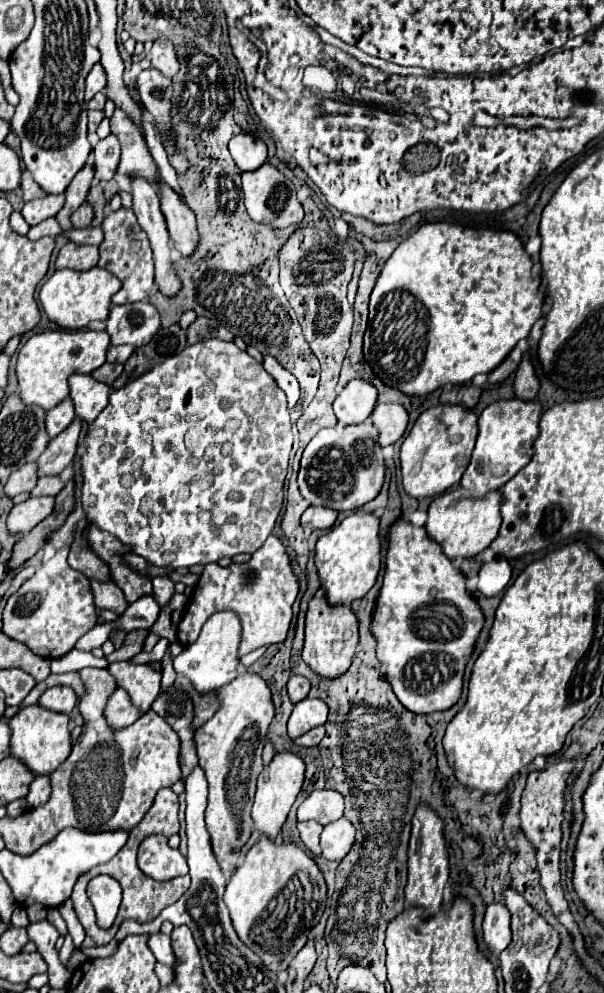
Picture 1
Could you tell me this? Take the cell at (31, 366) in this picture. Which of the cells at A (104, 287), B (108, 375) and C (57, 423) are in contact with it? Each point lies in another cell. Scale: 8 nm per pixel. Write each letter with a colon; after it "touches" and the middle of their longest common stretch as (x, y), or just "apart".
A: touches (73, 330)
B: touches (98, 367)
C: touches (57, 404)

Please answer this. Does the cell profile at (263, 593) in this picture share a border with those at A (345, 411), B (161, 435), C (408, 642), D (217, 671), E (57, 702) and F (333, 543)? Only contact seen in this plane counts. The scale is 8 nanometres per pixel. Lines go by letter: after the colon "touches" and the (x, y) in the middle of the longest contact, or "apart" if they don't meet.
A: apart
B: touches (261, 544)
C: apart
D: touches (214, 613)
E: apart
F: apart

